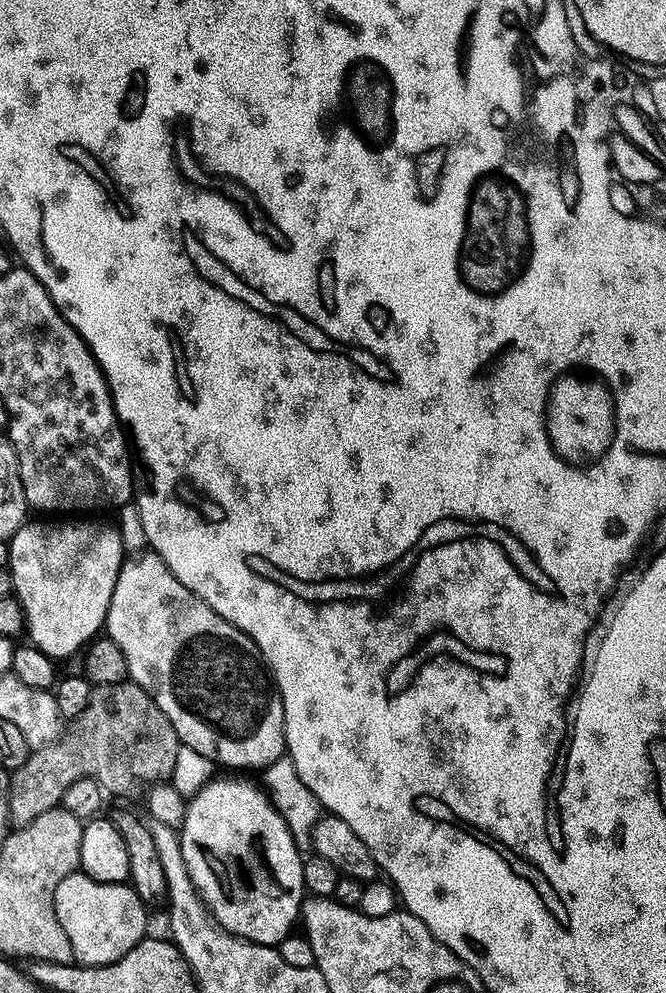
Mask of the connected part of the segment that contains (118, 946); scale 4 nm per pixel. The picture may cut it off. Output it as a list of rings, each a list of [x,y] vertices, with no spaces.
[[[77,870],[71,872],[54,894],[54,910],[70,946],[74,946],[74,961],[85,966],[102,966],[118,962],[122,954],[134,950],[139,940],[145,939],[149,909],[127,883],[107,884],[85,876]]]

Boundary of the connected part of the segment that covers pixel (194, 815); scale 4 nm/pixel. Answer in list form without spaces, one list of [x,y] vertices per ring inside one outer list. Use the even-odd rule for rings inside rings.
[[[213,778],[204,787],[197,790],[195,796],[187,801],[185,820],[178,828],[180,845],[182,846],[182,860],[186,862],[186,870],[194,882],[196,893],[204,899],[204,905],[208,907],[208,913],[216,919],[217,924],[221,924],[227,932],[233,932],[235,936],[240,936],[243,940],[250,940],[253,944],[279,946],[287,936],[293,935],[295,928],[292,927],[295,924],[297,927],[302,916],[302,905],[306,899],[306,889],[302,878],[305,857],[302,855],[301,849],[296,847],[296,839],[292,836],[288,823],[284,821],[282,814],[272,803],[269,793],[259,783],[256,784],[251,784],[248,780],[219,780],[219,778]]]

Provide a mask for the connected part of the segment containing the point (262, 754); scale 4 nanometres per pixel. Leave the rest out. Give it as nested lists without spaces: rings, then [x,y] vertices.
[[[148,550],[143,554],[133,555],[131,558],[125,559],[120,565],[120,573],[116,579],[114,594],[110,598],[110,606],[108,607],[106,636],[107,639],[118,645],[123,645],[124,640],[128,640],[128,644],[125,643],[122,647],[122,658],[126,658],[131,683],[142,686],[142,690],[146,690],[146,694],[150,694],[150,698],[154,698],[158,710],[162,710],[162,714],[166,714],[166,718],[170,718],[170,726],[174,726],[183,747],[198,750],[198,754],[202,754],[211,760],[213,765],[220,767],[221,764],[224,768],[260,768],[259,770],[266,770],[270,765],[276,763],[281,756],[285,755],[282,698],[279,690],[276,689],[276,681],[272,679],[272,673],[268,671],[268,665],[264,663],[264,658],[260,655],[258,646],[246,633],[220,617],[209,604],[202,602],[190,590],[186,590],[186,586],[182,586],[182,582],[178,582],[178,578],[174,578],[172,571],[166,567],[162,558],[155,552]]]

